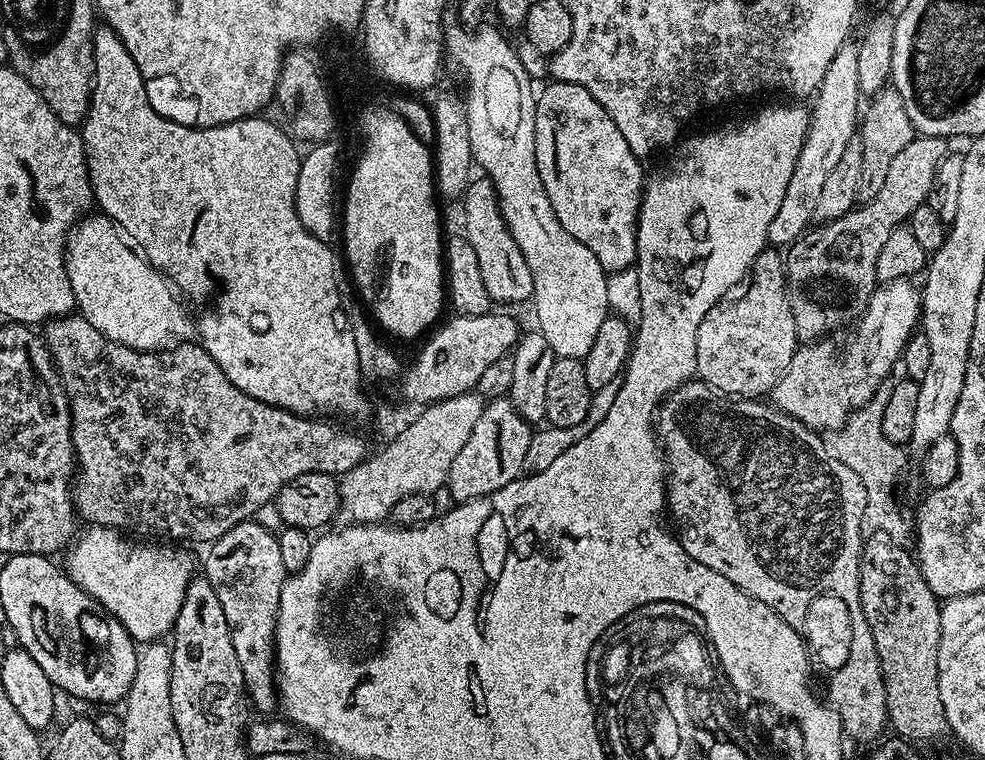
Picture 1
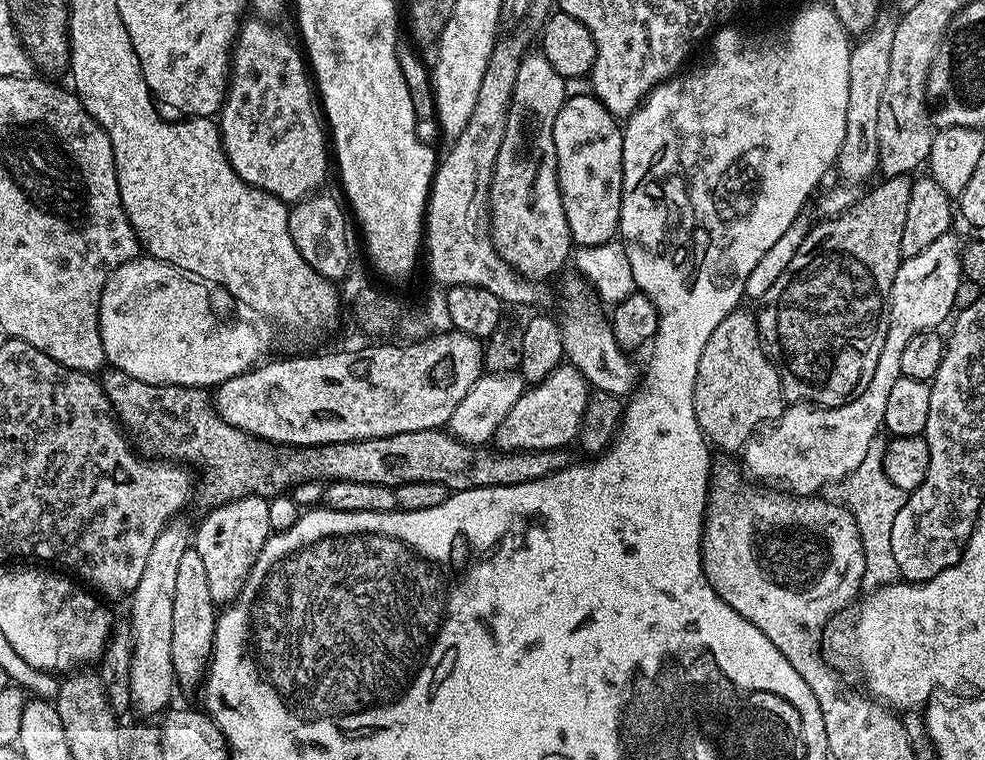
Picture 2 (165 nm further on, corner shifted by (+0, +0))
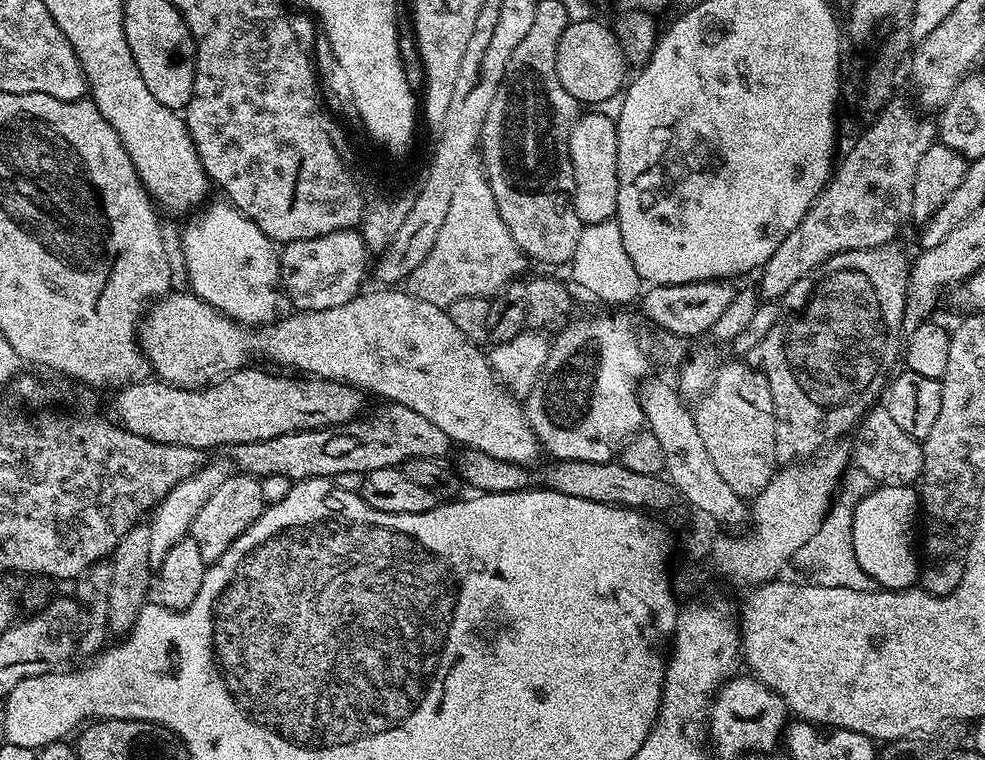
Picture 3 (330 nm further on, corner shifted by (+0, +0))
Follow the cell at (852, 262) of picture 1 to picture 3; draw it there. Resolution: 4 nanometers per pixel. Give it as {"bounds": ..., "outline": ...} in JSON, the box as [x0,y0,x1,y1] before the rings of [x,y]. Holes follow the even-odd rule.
{"bounds":[746,242,910,462],"outline":[[[893,242],[890,244],[883,244],[882,246],[878,246],[877,248],[863,248],[862,250],[846,250],[845,252],[839,252],[838,254],[834,254],[831,256],[825,264],[821,264],[819,268],[816,269],[815,272],[810,276],[803,276],[798,282],[794,282],[794,286],[790,286],[790,290],[786,290],[786,294],[780,297],[778,301],[779,312],[777,314],[777,321],[774,322],[774,326],[770,328],[770,332],[766,334],[764,338],[756,346],[754,346],[754,350],[750,350],[746,357],[747,363],[751,365],[753,369],[759,370],[763,377],[764,383],[767,384],[768,389],[770,390],[770,394],[772,395],[772,409],[776,411],[776,454],[777,457],[781,461],[784,462],[796,462],[801,458],[811,457],[813,454],[819,453],[821,449],[825,446],[823,444],[828,444],[831,440],[836,440],[839,438],[843,432],[848,431],[850,428],[855,429],[857,427],[858,421],[863,417],[864,413],[868,411],[870,405],[873,403],[872,400],[876,395],[881,395],[882,387],[885,385],[886,376],[884,380],[884,374],[887,372],[888,367],[891,366],[895,360],[898,360],[898,355],[902,350],[902,329],[904,327],[904,298],[908,294],[908,273],[910,271],[910,256],[907,256],[906,253],[903,252],[902,249],[899,248],[899,243]]]}

